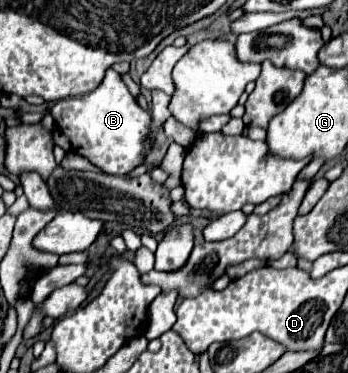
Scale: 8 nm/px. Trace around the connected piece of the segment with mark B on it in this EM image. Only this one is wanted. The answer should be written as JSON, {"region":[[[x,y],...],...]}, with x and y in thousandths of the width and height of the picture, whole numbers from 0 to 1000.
{"region":[[[325,185],[307,190],[296,223],[273,244],[164,271],[147,287],[147,308],[164,346],[204,373],[210,405],[307,469],[371,469],[417,432],[445,389],[445,373],[434,373],[428,357],[434,308],[394,282],[388,260],[348,217],[348,201]]]}

